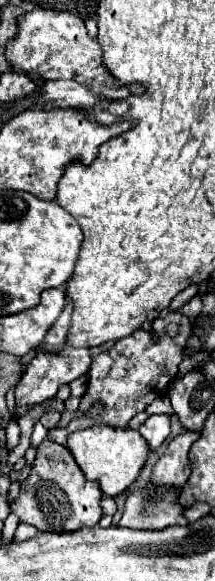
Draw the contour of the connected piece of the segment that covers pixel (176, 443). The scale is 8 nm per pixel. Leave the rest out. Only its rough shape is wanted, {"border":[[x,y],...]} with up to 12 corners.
{"border":[[183,432],[167,444],[151,484],[181,488],[191,474],[187,452],[197,432]]}

